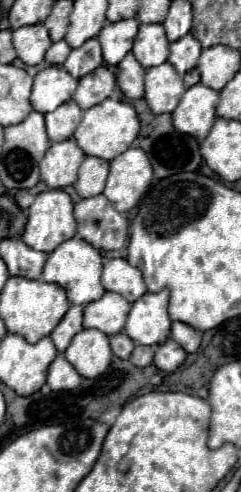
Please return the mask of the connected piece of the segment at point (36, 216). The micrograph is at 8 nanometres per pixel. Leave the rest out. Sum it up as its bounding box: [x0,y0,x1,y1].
[22,190,76,252]

